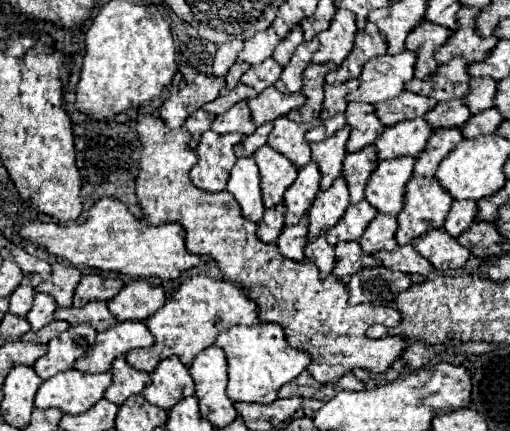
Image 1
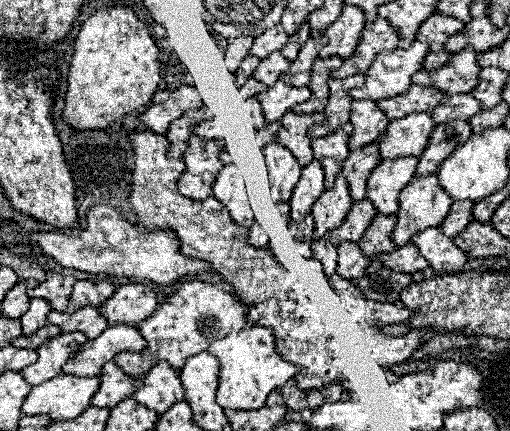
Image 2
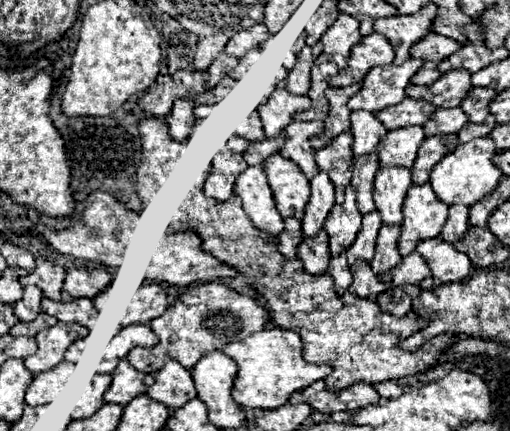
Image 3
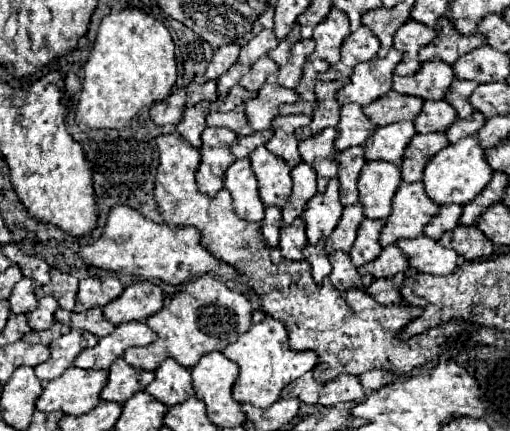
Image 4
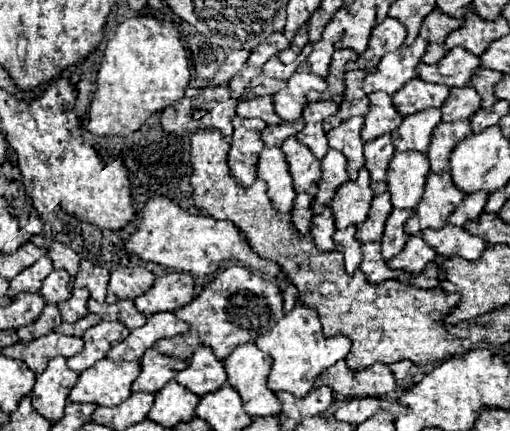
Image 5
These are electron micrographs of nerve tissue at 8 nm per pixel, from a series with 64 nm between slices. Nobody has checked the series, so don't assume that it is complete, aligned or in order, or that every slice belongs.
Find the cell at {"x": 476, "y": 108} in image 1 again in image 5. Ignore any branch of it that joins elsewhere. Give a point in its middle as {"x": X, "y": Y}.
{"x": 483, "y": 81}

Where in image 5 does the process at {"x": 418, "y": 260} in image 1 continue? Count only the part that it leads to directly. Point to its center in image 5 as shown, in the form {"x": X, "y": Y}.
{"x": 414, "y": 258}

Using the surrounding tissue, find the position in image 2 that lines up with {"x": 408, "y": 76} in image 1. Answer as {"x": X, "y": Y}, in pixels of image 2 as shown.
{"x": 422, "y": 69}

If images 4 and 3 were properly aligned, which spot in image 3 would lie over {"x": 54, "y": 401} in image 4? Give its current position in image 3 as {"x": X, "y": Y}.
{"x": 45, "y": 395}

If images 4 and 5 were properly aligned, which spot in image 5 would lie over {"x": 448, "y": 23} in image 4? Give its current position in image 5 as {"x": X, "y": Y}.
{"x": 478, "y": 10}

